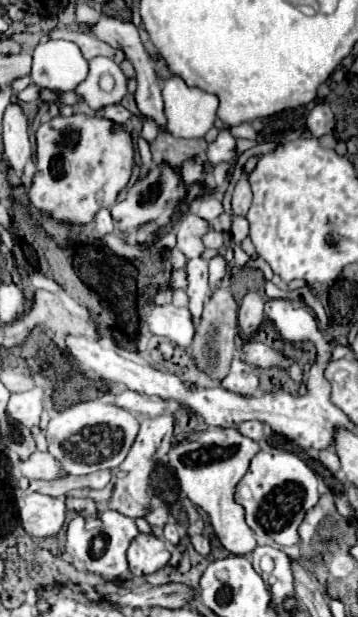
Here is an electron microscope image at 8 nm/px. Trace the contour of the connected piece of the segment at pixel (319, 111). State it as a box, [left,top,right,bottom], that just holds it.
[307,102,335,138]

